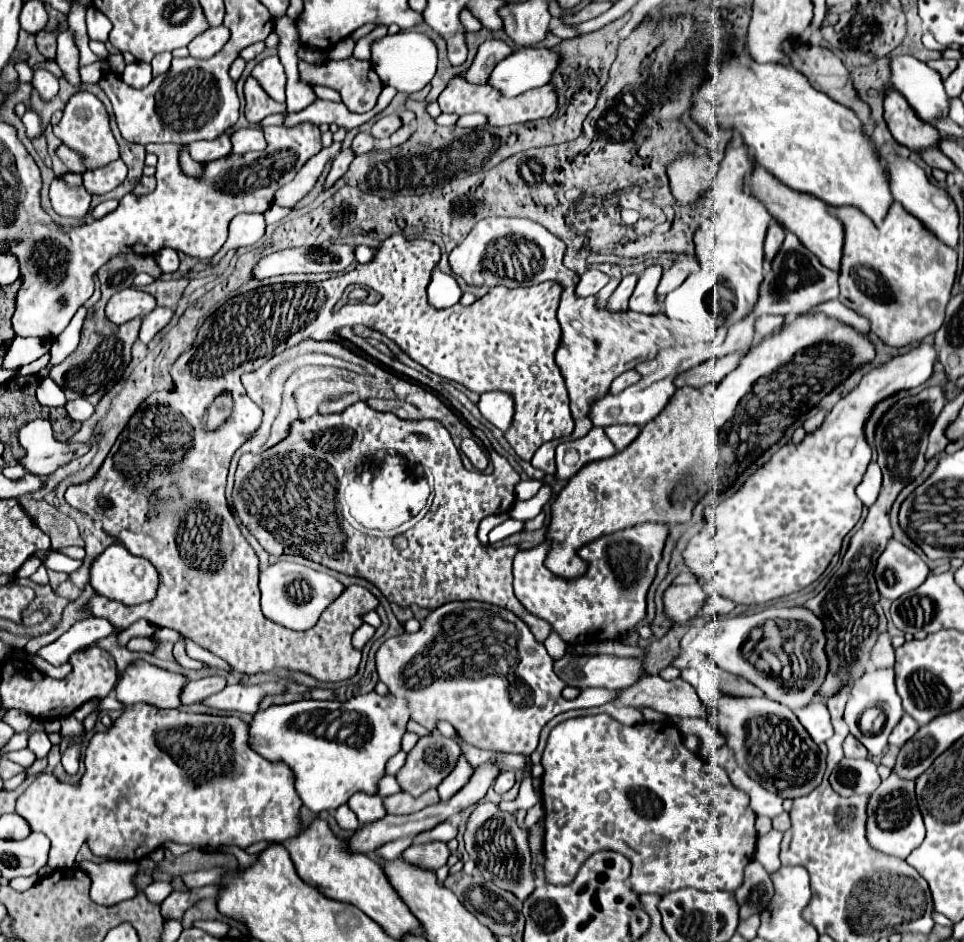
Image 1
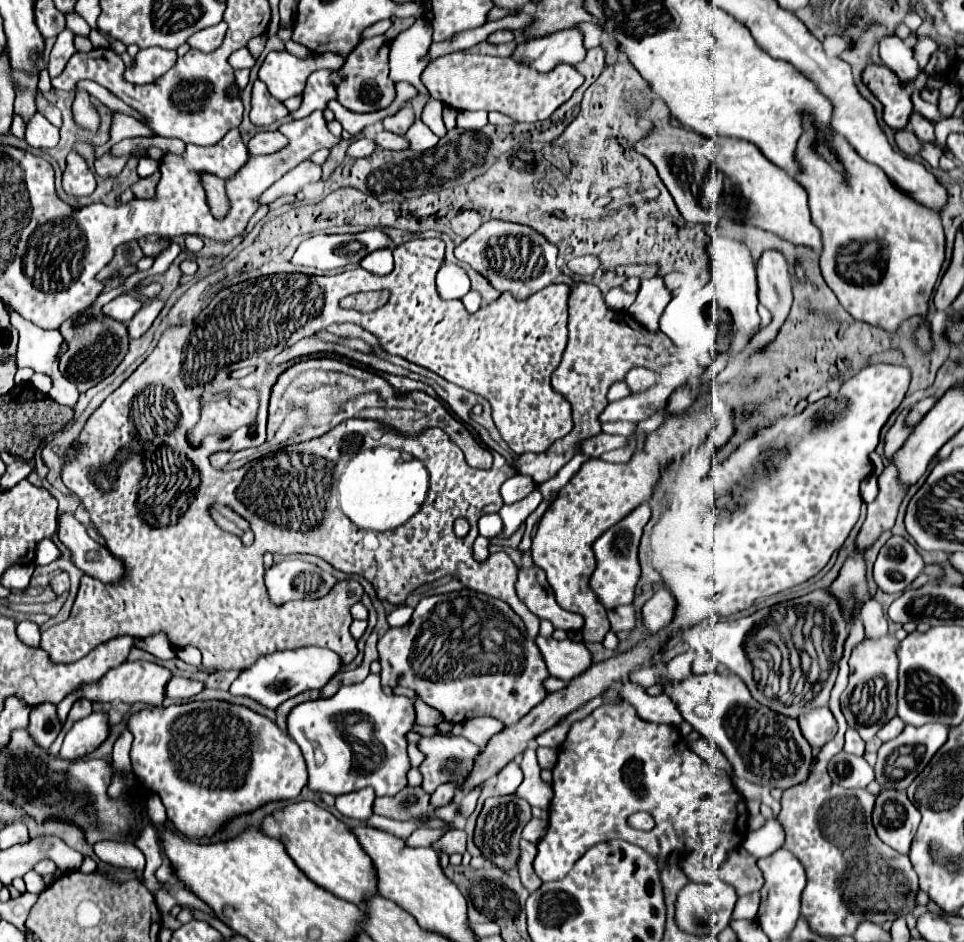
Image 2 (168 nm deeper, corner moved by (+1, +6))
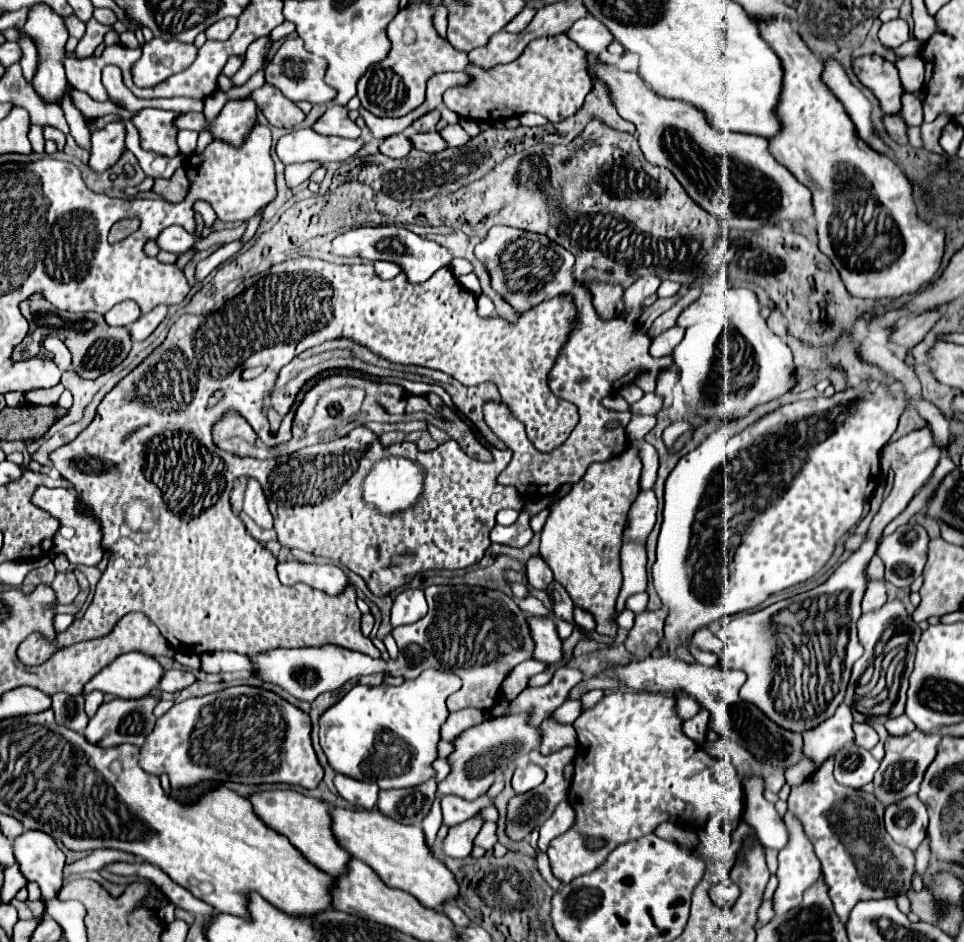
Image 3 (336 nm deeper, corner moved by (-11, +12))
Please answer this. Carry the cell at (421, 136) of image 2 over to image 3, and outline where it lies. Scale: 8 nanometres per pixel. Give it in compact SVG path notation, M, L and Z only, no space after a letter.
M448 125L444 131L440 131L440 135L444 135L448 139L450 147L462 147L472 139L460 125Z

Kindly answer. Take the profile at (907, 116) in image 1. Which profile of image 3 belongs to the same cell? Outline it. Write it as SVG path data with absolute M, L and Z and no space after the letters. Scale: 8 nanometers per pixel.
M864 55L852 59L852 71L856 73L858 81L874 93L886 115L896 115L900 111L900 97L904 87L894 63L880 55Z

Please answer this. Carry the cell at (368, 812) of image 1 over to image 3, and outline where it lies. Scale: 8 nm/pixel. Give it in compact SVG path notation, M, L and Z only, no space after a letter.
M338 773L334 777L334 785L338 789L338 793L350 801L356 807L362 809L374 809L376 807L376 799L378 799L378 785L376 783L364 783L358 779L352 779L348 775Z

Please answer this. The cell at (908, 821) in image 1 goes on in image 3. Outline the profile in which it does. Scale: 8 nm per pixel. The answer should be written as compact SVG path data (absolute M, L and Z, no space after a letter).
M916 795L902 799L900 803L894 803L892 807L886 809L884 825L896 843L914 851L926 837L928 829L926 805Z

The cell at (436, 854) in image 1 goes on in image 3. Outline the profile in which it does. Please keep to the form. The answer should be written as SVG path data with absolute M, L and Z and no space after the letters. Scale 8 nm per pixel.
M492 821L484 823L480 835L476 837L476 845L484 847L486 851L492 851L492 847L496 845L496 841L498 841L498 837L496 837L496 825Z

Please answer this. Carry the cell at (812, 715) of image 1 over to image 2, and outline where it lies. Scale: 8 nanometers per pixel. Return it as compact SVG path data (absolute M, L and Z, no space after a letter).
M816 707L812 711L800 713L798 723L812 747L822 747L836 735L836 719L828 707Z

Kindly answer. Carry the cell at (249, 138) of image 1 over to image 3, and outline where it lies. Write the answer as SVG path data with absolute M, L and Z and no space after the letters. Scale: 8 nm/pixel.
M296 129L280 137L276 145L276 153L284 165L290 163L330 163L330 161L346 161L354 157L366 141L360 139L344 139L344 137L326 137L316 133L314 129Z

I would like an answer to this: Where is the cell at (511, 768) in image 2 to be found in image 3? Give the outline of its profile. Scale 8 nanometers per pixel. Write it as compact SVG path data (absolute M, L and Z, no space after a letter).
M524 763L524 765L516 767L514 777L512 777L512 787L516 793L526 793L526 791L538 787L544 779L546 779L546 773L542 767L538 767L534 763Z

